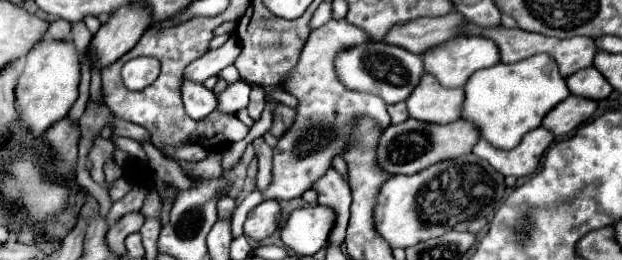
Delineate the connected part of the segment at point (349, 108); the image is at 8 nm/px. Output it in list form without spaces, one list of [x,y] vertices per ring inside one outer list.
[[[329,20],[325,26],[311,32],[297,68],[291,72],[289,80],[283,84],[289,88],[289,92],[299,100],[297,106],[297,118],[293,128],[289,128],[273,148],[273,182],[265,192],[251,192],[235,210],[231,226],[233,236],[243,234],[243,222],[249,210],[253,210],[263,200],[291,200],[301,196],[305,190],[311,188],[319,176],[331,166],[331,160],[335,156],[341,156],[345,146],[351,140],[351,130],[355,128],[355,118],[359,116],[371,116],[377,118],[381,128],[389,126],[389,114],[387,104],[369,92],[355,92],[343,86],[343,82],[337,78],[335,72],[335,58],[345,48],[353,48],[359,44],[367,44],[369,36],[343,20]]]

